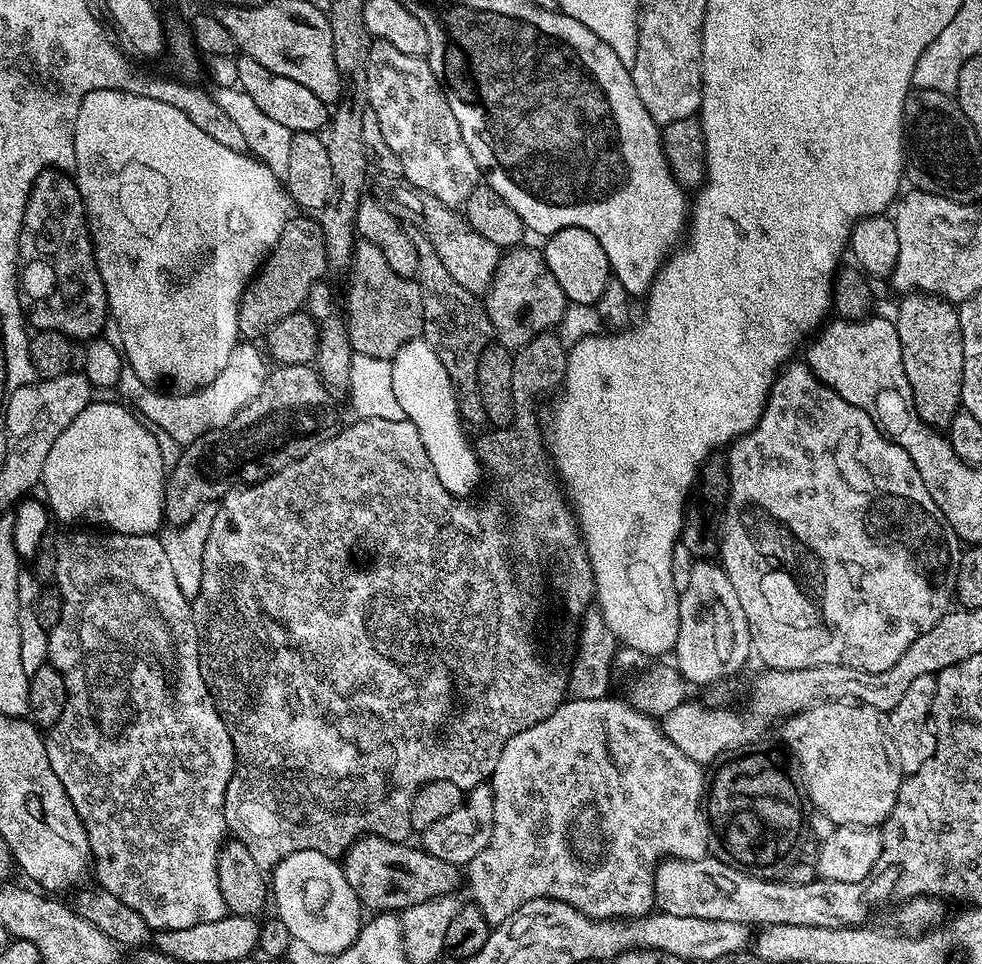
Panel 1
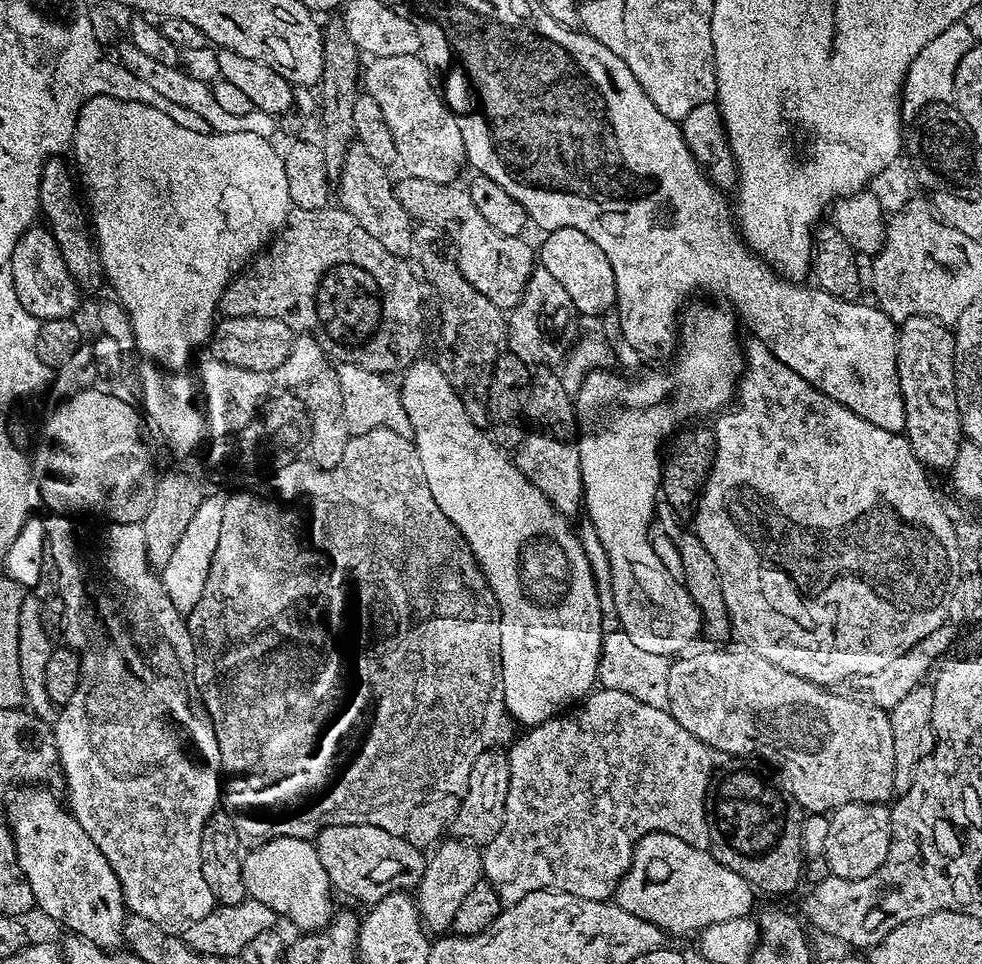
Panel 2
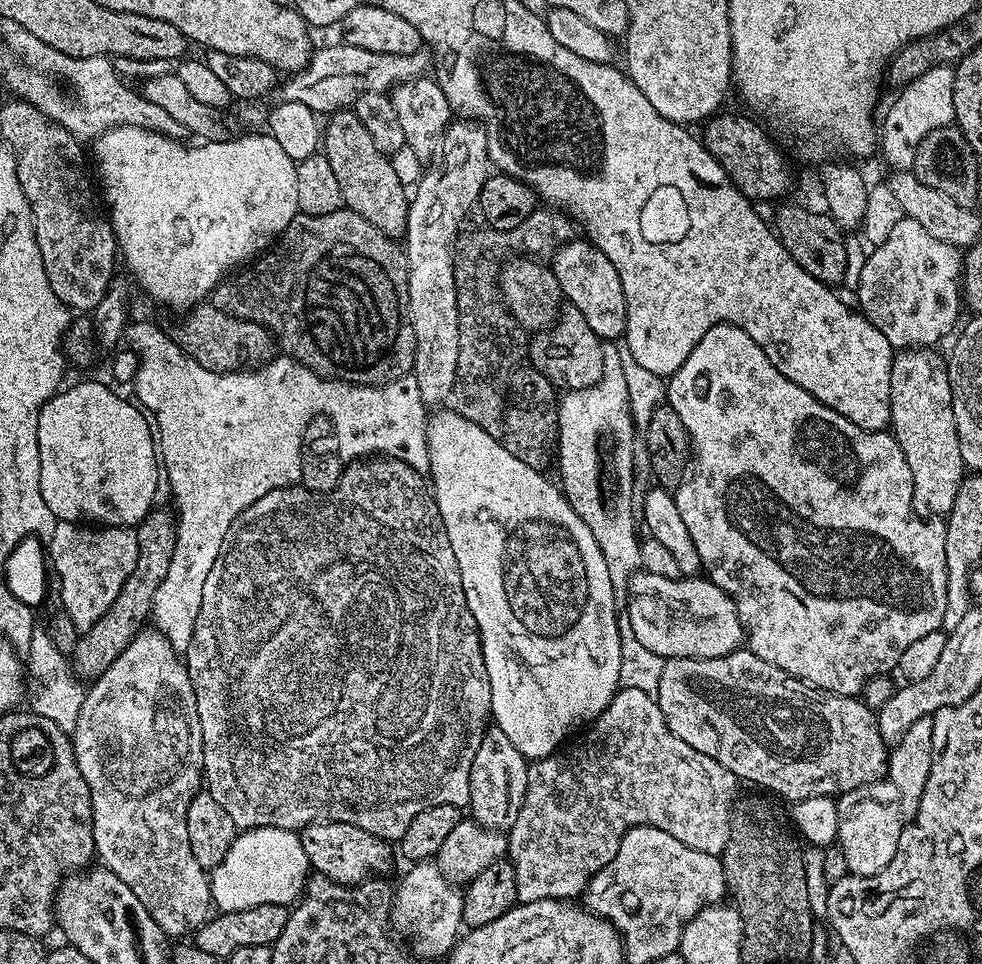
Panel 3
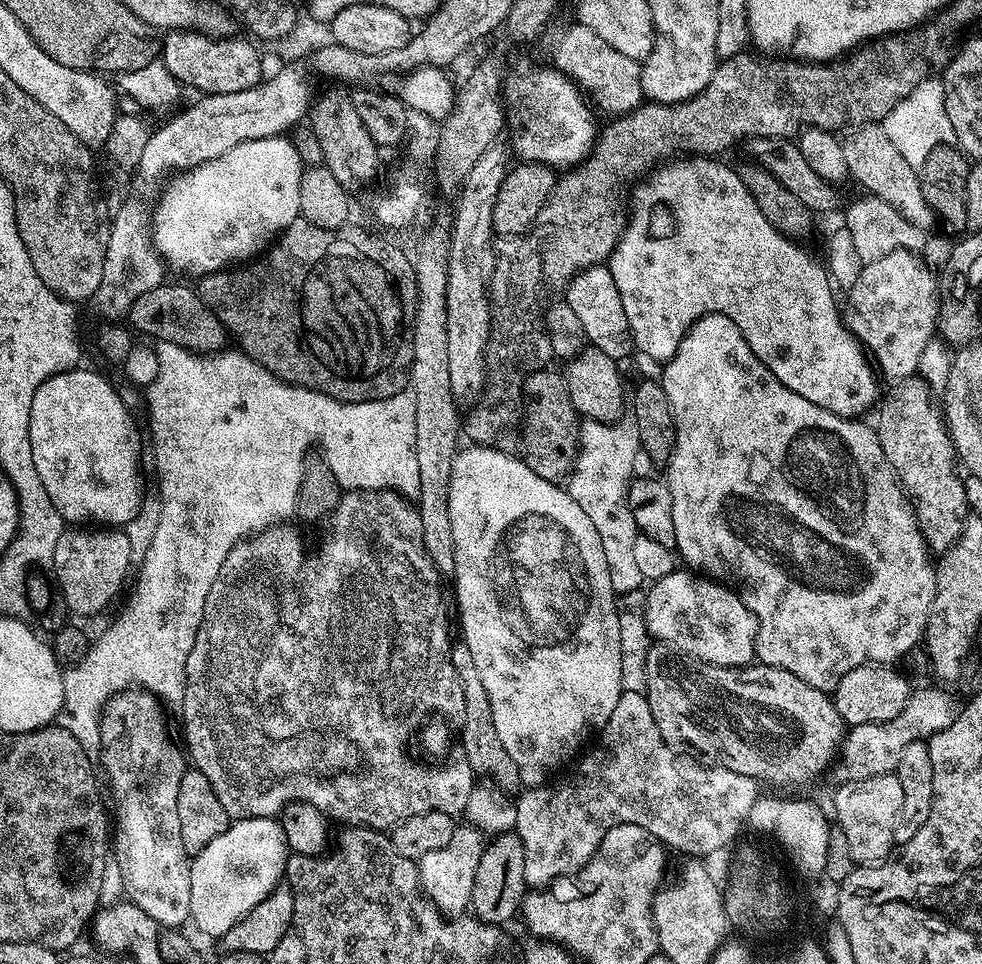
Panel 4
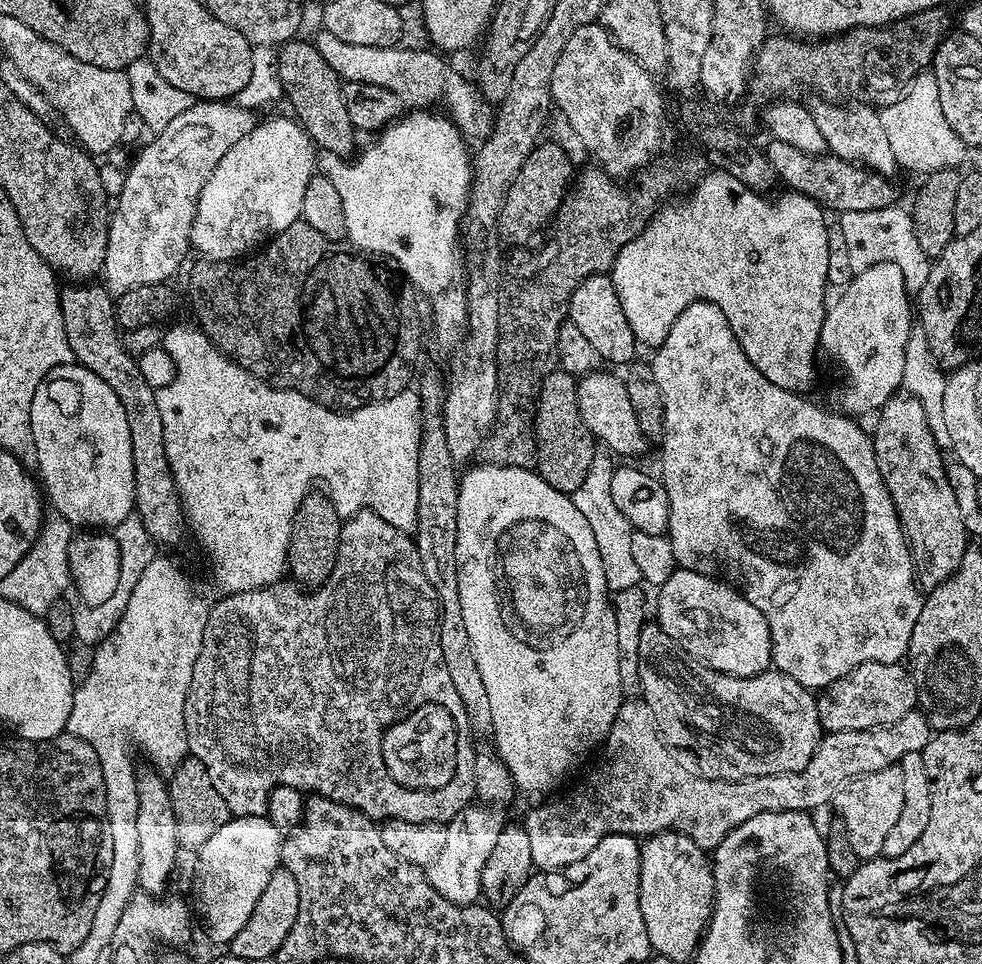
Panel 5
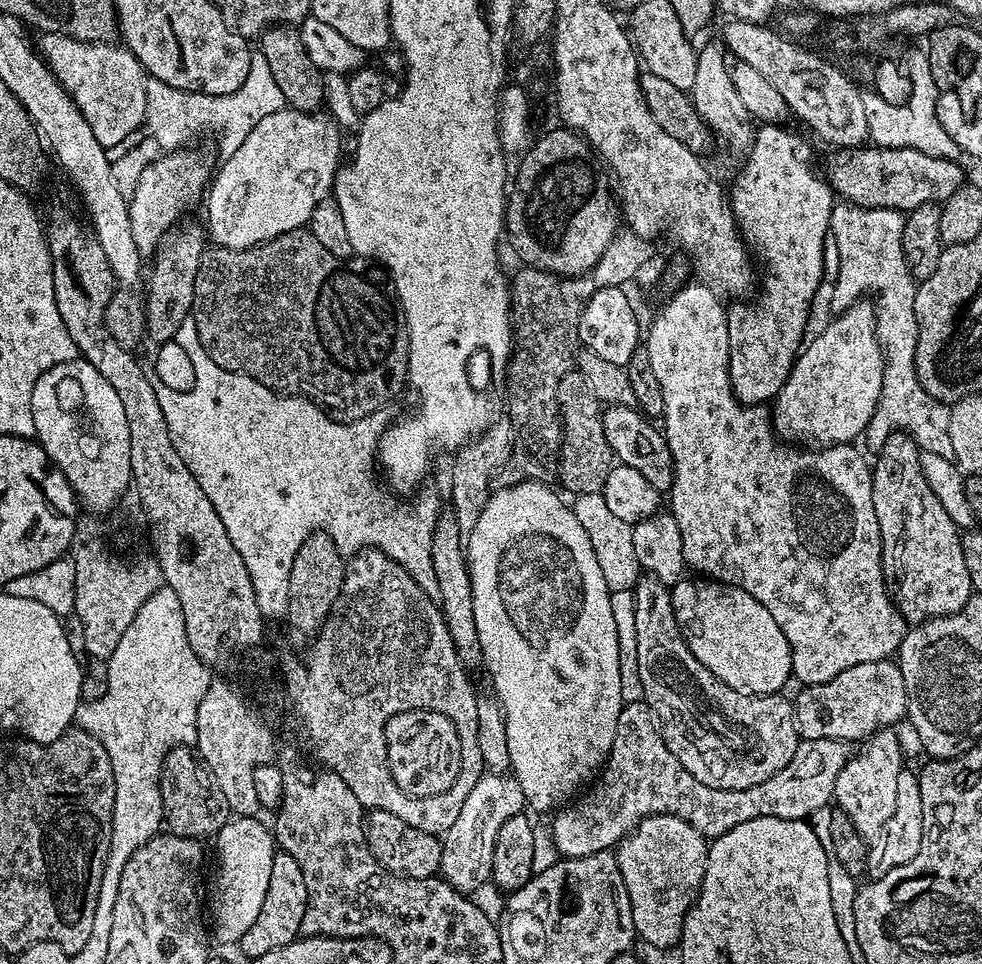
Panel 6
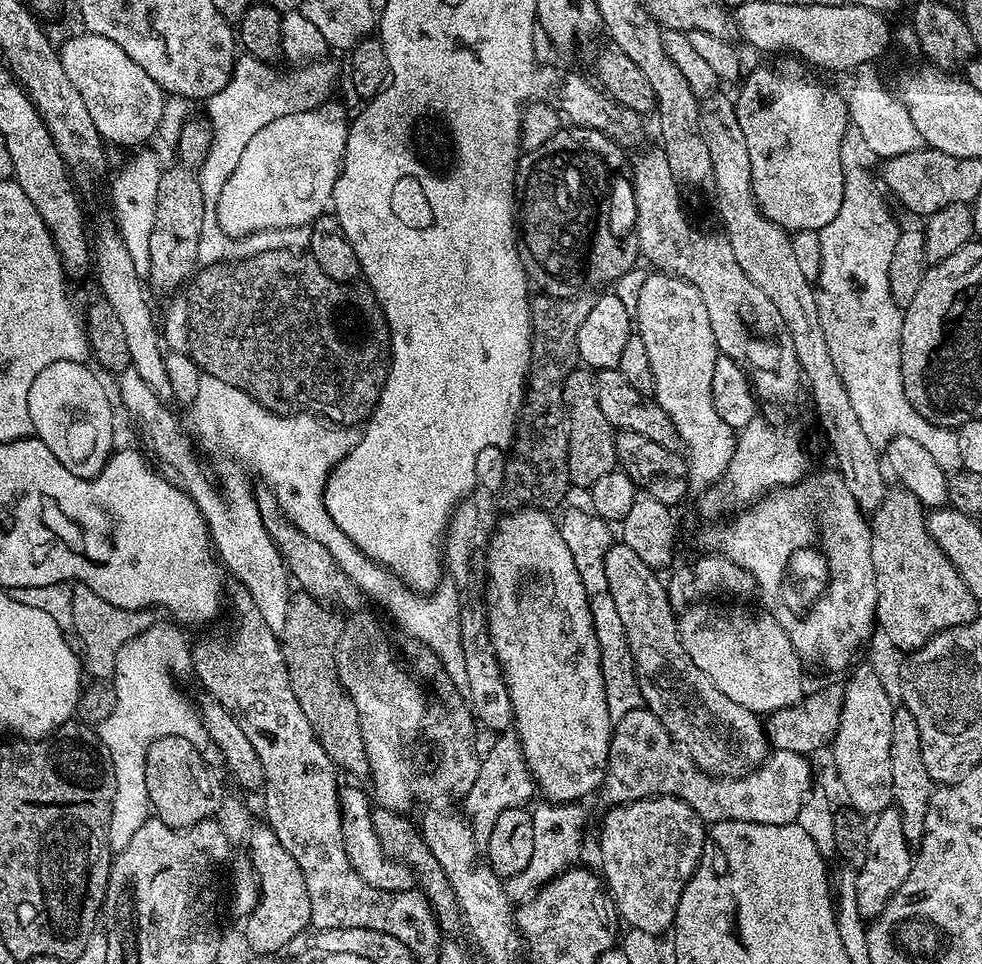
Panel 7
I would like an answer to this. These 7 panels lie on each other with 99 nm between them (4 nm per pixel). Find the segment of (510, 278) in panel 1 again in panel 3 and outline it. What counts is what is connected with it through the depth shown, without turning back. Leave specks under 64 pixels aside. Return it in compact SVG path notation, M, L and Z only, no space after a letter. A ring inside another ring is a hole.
M565 303L560 309L558 323L550 334L536 334L527 341L526 360L531 367L546 374L557 389L589 388L600 381L603 348L600 337L590 330L581 312L574 305Z

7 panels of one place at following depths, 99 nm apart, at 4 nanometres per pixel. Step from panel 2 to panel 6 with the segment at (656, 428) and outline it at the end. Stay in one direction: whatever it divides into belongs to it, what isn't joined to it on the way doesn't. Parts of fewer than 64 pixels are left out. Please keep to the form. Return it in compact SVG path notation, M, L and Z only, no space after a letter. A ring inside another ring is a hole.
M685 578L671 585L674 618L680 627L682 638L687 642L689 650L717 676L726 686L751 696L774 696L787 680L793 679L792 655L790 644L786 642L786 634L782 634L782 626L774 622L770 610L758 602L758 598L750 598L746 590L733 588L708 578Z

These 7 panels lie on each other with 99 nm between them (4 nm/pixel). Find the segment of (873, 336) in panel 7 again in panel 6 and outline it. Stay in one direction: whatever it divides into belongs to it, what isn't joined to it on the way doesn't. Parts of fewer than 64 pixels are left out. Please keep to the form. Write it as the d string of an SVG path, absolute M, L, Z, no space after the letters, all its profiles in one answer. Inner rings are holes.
M836 202L832 206L832 217L830 218L830 240L836 243L836 285L832 288L832 304L836 307L837 313L845 312L851 304L863 301L868 295L876 296L874 299L874 307L876 310L876 337L880 340L880 349L884 352L884 377L882 378L882 394L878 398L878 406L874 410L874 418L870 418L868 423L868 431L866 433L866 441L873 450L879 450L884 447L884 443L890 439L893 434L907 434L916 441L917 445L923 451L930 454L938 454L941 458L955 461L954 445L950 439L950 408L949 405L941 404L930 394L926 394L926 390L922 390L922 386L918 382L918 374L916 373L916 347L918 346L918 318L914 314L914 298L916 297L917 281L912 279L908 263L904 257L902 250L902 230L904 229L905 213L895 212L892 208L863 208L857 204L847 202Z

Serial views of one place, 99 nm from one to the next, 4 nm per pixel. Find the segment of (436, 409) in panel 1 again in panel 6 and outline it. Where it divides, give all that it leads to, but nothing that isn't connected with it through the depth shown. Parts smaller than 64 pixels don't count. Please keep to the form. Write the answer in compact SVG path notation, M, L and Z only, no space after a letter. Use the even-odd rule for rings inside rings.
M524 480L520 484L508 484L503 487L497 492L495 489L485 500L472 531L466 536L468 577L474 598L474 626L478 626L483 671L488 671L488 676L492 679L491 691L502 706L506 718L506 747L510 749L511 775L515 776L516 781L522 786L524 803L529 809L552 814L565 807L581 789L595 781L614 746L618 714L625 706L618 654L618 626L614 626L612 598L606 578L602 574L602 566L598 566L594 546L586 530L582 530L582 522L578 522L575 511L560 501L561 493L551 492L548 484L538 484L534 480Z

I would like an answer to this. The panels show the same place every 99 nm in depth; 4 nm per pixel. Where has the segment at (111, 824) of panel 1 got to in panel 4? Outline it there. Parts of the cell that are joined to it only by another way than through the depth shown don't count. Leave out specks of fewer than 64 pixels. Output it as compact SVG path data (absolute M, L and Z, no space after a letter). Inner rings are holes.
M66 530L54 546L50 568L56 571L58 590L65 596L69 613L92 616L100 612L120 592L128 567L134 564L130 538L122 530ZM124 690L113 696L100 714L98 764L112 791L113 808L111 804L110 812L114 817L114 868L120 871L125 886L132 891L131 903L137 904L164 928L179 929L180 923L191 917L190 853L182 846L182 830L178 826L178 785L186 771L186 752L179 743L176 745L172 741L168 720L159 703L161 701L148 690Z

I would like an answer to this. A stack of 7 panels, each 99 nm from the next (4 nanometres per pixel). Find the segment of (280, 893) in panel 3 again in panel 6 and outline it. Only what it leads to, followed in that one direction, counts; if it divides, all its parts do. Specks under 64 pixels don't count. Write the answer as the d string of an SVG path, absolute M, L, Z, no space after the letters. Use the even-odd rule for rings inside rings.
M235 817L218 831L214 843L218 850L216 866L206 900L210 902L210 932L222 944L237 945L258 918L276 853L275 837L257 817Z

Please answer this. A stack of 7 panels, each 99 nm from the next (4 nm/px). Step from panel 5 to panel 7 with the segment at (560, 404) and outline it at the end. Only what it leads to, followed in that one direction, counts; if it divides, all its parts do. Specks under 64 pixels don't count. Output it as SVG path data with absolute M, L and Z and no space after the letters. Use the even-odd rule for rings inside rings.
M580 374L570 375L564 383L564 408L568 426L568 479L584 490L591 490L598 478L610 474L617 467L616 432L598 410L595 391L584 385Z

